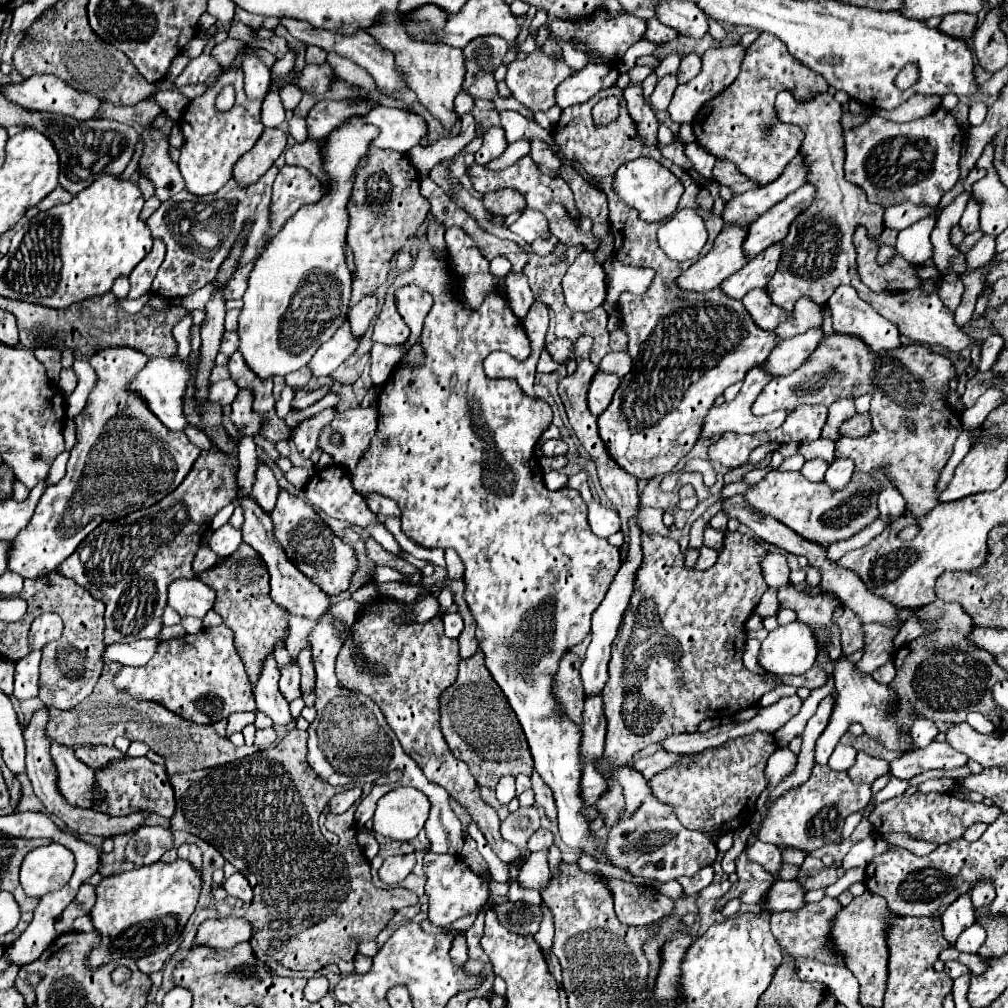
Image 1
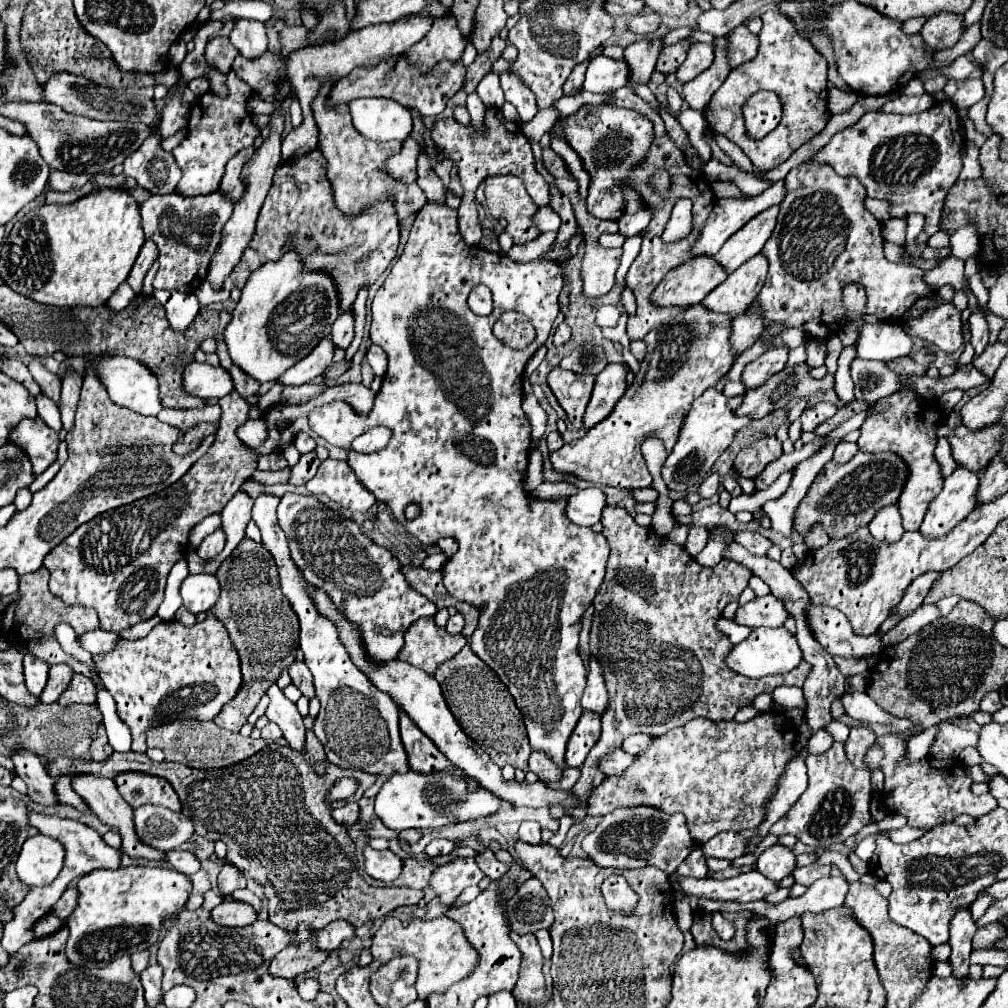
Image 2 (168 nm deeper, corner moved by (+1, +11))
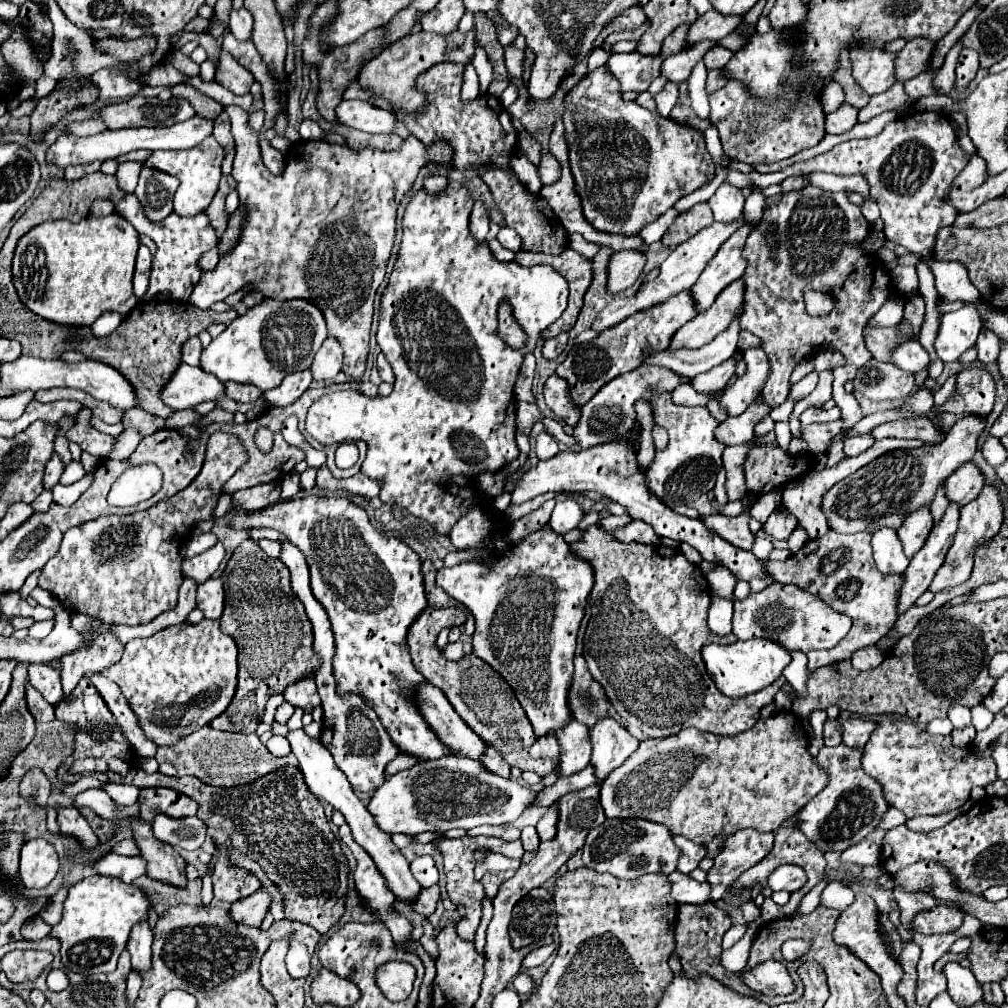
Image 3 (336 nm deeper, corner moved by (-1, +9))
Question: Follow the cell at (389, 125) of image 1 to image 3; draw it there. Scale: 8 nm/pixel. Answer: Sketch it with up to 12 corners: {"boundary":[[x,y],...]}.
{"boundary":[[340,101],[336,117],[366,133],[392,133],[396,115],[364,101]]}

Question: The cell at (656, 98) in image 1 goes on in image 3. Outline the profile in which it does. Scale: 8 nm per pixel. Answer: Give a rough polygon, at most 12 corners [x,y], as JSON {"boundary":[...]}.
{"boundary":[[680,25],[662,43],[660,57],[682,51],[690,25]]}

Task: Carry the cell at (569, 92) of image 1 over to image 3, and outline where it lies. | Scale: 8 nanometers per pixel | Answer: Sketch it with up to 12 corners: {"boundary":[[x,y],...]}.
{"boundary":[[642,53],[610,55],[606,67],[622,91],[646,91],[662,59]]}

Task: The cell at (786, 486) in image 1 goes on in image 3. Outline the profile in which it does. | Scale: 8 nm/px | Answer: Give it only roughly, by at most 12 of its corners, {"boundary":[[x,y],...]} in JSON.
{"boundary":[[986,421],[890,451],[822,503],[836,533],[898,529],[974,457]]}

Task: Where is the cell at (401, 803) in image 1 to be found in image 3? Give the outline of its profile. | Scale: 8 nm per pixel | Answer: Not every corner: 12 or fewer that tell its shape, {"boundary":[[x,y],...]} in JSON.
{"boundary":[[474,759],[418,761],[366,809],[384,833],[508,825],[536,791]]}

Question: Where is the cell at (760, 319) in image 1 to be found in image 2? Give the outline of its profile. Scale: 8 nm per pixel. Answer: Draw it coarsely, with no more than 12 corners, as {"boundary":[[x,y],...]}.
{"boundary":[[752,303],[732,321],[732,347],[746,351],[762,333],[764,317]]}

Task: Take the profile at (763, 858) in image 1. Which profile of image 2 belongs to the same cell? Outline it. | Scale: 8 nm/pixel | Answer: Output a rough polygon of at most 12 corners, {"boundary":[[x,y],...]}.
{"boundary":[[776,843],[756,859],[756,869],[782,881],[794,871],[796,855]]}

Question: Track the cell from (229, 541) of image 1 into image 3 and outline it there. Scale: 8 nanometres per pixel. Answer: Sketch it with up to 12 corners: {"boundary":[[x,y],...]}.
{"boundary":[[222,543],[182,561],[182,577],[200,585],[224,559]]}

